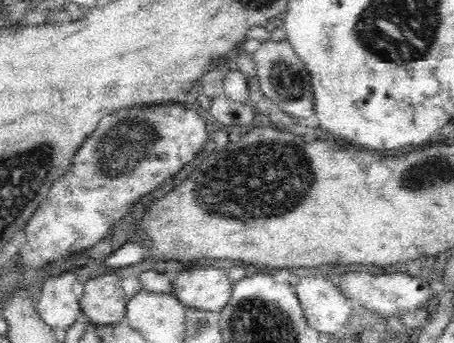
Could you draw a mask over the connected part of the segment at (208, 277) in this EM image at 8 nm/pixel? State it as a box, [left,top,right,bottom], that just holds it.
[174,268,235,313]

